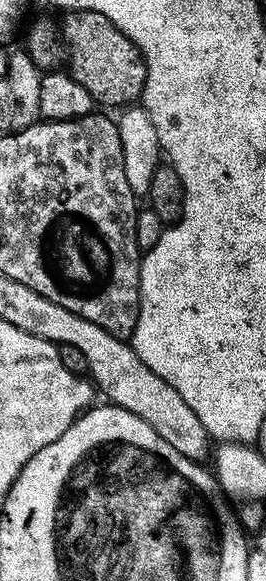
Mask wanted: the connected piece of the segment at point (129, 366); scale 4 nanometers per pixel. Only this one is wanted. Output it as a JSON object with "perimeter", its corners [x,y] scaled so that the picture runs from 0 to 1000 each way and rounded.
{"perimeter":[[[357,556],[297,565],[286,589],[305,608],[327,616],[335,651],[361,666],[368,657],[372,670],[414,685],[402,688],[481,711],[511,711],[526,725],[556,725],[556,731],[571,731],[571,738],[586,738],[586,745],[617,752],[617,759],[632,759],[632,766],[647,766],[662,780],[733,793],[771,792],[771,783],[778,781],[778,788],[793,781],[797,757],[752,718],[737,718],[737,711],[707,704],[692,683],[677,683],[677,676],[662,676],[662,670],[647,670],[632,656],[586,649],[586,642],[571,642],[571,635],[556,635],[556,628],[541,628],[541,621],[511,614],[485,589],[406,573]]]}

